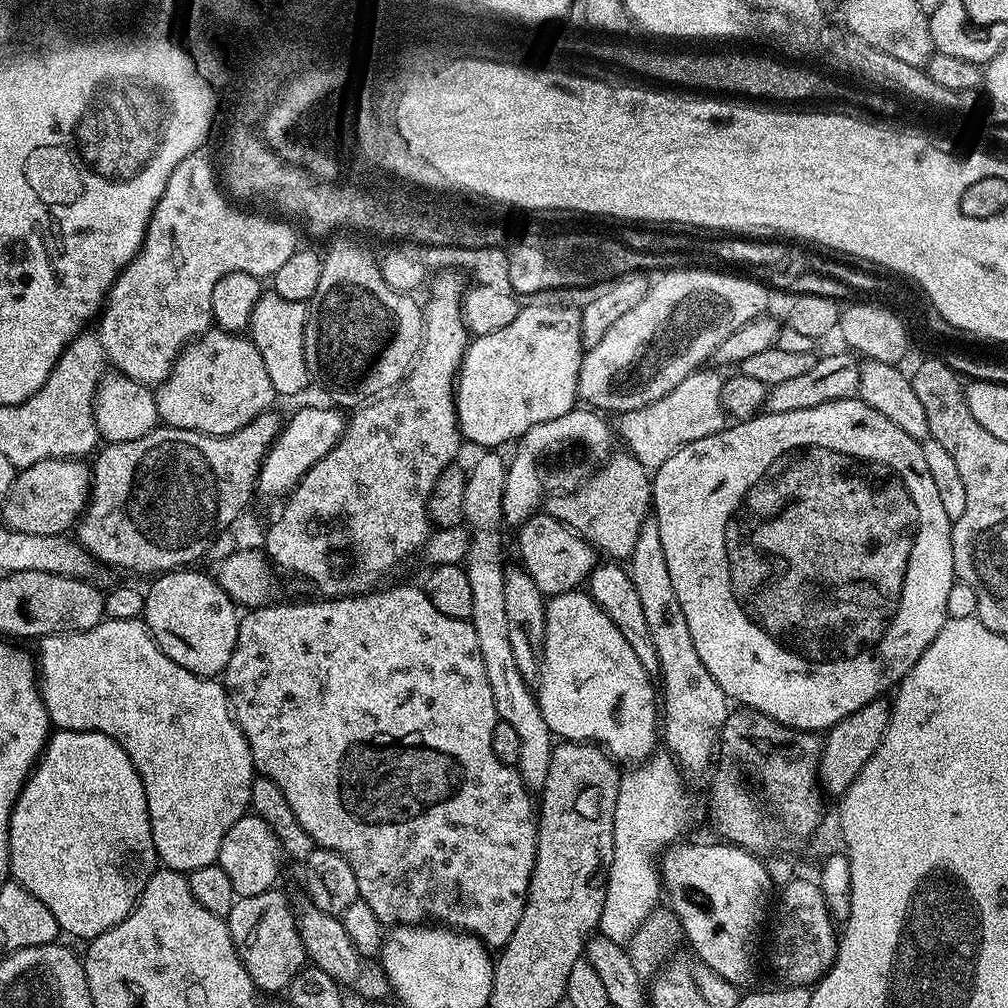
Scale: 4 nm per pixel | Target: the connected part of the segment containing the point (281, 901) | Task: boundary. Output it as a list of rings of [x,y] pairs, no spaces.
[[[279,890],[242,896],[233,902],[226,919],[234,950],[256,989],[261,993],[283,993],[308,960],[296,925],[293,901],[288,901],[287,894]]]

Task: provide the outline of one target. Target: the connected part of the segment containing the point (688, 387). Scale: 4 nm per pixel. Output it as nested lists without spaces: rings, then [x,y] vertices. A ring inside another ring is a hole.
[[[704,366],[686,378],[682,378],[682,382],[678,382],[678,386],[674,386],[674,390],[670,390],[670,394],[664,394],[662,398],[658,398],[658,402],[650,402],[650,406],[619,413],[619,439],[620,436],[624,439],[623,447],[631,452],[634,458],[638,458],[638,462],[642,462],[644,468],[649,470],[660,468],[662,462],[666,462],[666,458],[670,458],[670,454],[678,454],[678,450],[682,450],[682,446],[690,446],[690,442],[698,442],[698,438],[706,438],[725,428],[726,413],[722,406],[722,386],[725,377],[719,376],[715,372],[717,369],[712,368]]]

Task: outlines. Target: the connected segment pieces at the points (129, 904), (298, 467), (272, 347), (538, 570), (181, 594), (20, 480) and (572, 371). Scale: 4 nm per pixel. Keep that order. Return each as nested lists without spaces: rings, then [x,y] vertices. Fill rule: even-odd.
[[[56,730],[49,735],[48,742],[44,746],[44,753],[37,760],[36,767],[33,768],[32,775],[24,784],[24,789],[20,791],[14,810],[10,814],[8,866],[11,879],[26,890],[30,890],[30,894],[34,894],[34,898],[38,898],[38,902],[42,902],[42,906],[46,906],[50,914],[54,914],[58,926],[65,933],[91,938],[102,935],[106,930],[118,926],[120,920],[125,920],[136,905],[136,901],[140,899],[144,881],[150,879],[152,873],[157,871],[158,857],[152,837],[152,827],[146,806],[146,790],[142,786],[142,778],[138,778],[138,770],[134,770],[134,762],[130,762],[126,750],[122,750],[122,746],[114,742],[114,738],[97,732],[75,732],[74,730]]]
[[[335,407],[328,408],[300,408],[292,417],[283,421],[280,433],[276,435],[276,441],[270,446],[270,450],[264,455],[264,461],[260,463],[260,473],[256,479],[255,495],[264,500],[276,500],[287,497],[292,489],[310,471],[314,465],[342,438],[346,416],[343,411]]]
[[[271,290],[261,291],[258,302],[254,302],[247,331],[258,354],[262,354],[266,374],[270,374],[270,386],[274,386],[277,397],[296,396],[310,384],[304,353],[304,331],[307,321],[308,304],[305,302],[290,302],[290,298],[282,298]]]
[[[541,510],[531,516],[526,523],[519,525],[518,532],[520,537],[516,540],[516,548],[520,551],[519,563],[545,597],[577,591],[598,563],[597,549],[576,535],[571,528],[549,516],[547,511]]]
[[[173,570],[160,575],[151,581],[152,584],[144,592],[144,625],[148,633],[156,639],[156,645],[178,666],[190,670],[199,676],[216,678],[230,662],[230,654],[234,654],[234,646],[238,638],[240,616],[238,605],[222,590],[222,586],[211,576],[196,570]]]
[[[83,459],[34,462],[34,466],[17,471],[10,494],[2,505],[3,523],[22,530],[22,534],[65,535],[83,516],[91,490],[92,473]]]
[[[538,304],[521,307],[518,318],[510,322],[510,326],[505,326],[503,330],[494,330],[494,334],[477,336],[471,341],[464,355],[464,360],[460,363],[460,375],[456,378],[456,420],[460,424],[460,435],[465,441],[477,444],[480,450],[496,450],[507,440],[511,442],[519,441],[520,437],[525,436],[534,426],[542,422],[550,422],[550,418],[558,418],[562,414],[572,411],[578,404],[578,374],[580,373],[580,361],[582,359],[582,345],[580,342],[579,325],[564,326],[558,321],[550,320],[549,310]]]

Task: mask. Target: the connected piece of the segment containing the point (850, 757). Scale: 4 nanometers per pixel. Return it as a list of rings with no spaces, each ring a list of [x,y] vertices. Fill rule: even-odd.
[[[877,698],[854,710],[842,722],[838,722],[832,728],[827,729],[822,740],[820,750],[820,770],[818,783],[825,793],[828,792],[833,798],[843,796],[844,791],[858,778],[862,766],[872,759],[874,750],[880,749],[882,738],[888,735],[888,723],[893,720],[894,712],[887,699]]]

